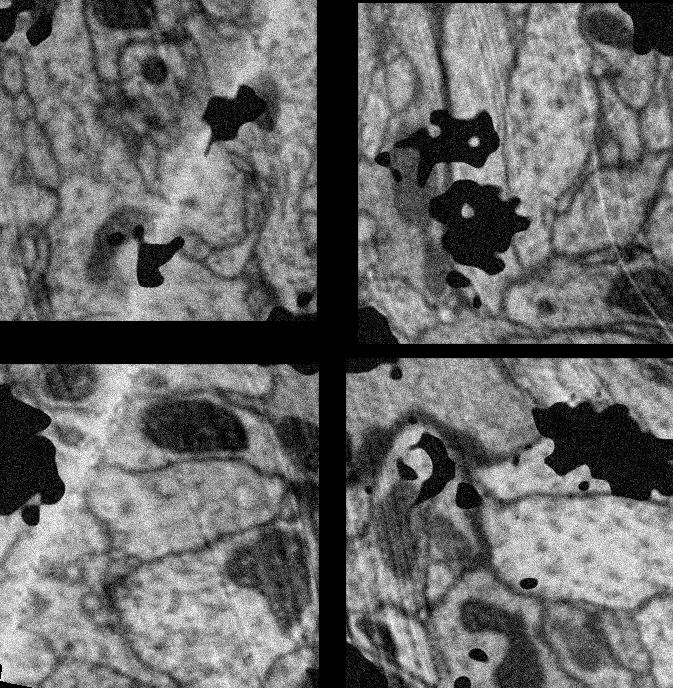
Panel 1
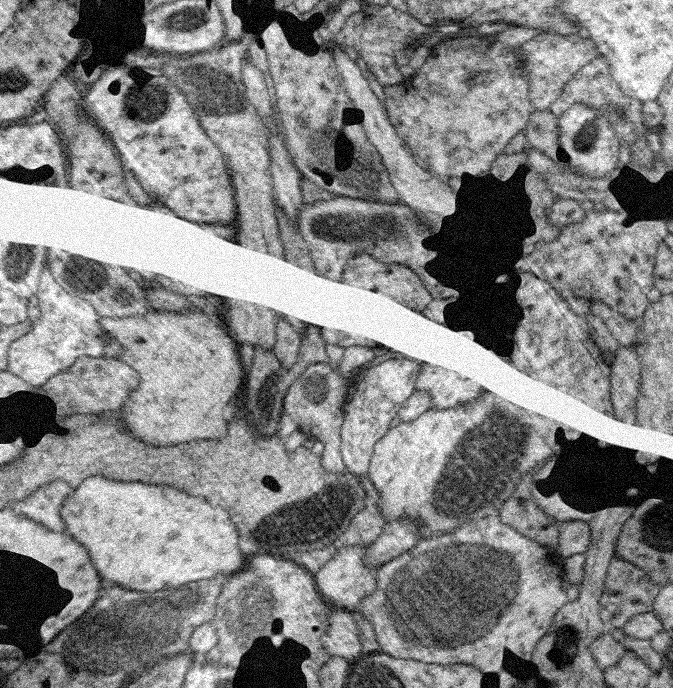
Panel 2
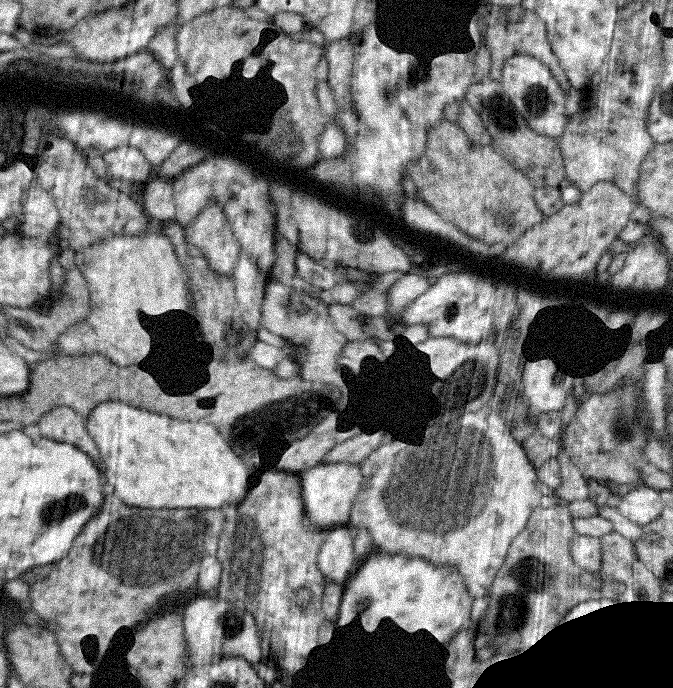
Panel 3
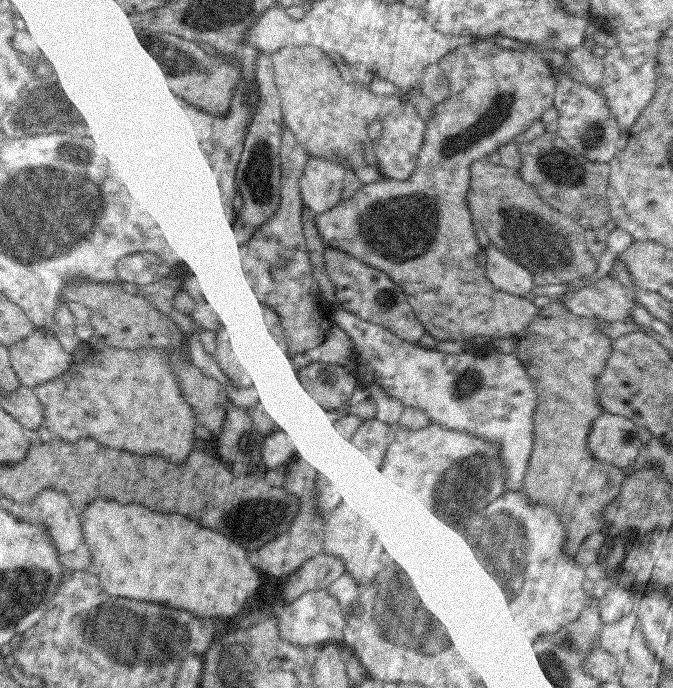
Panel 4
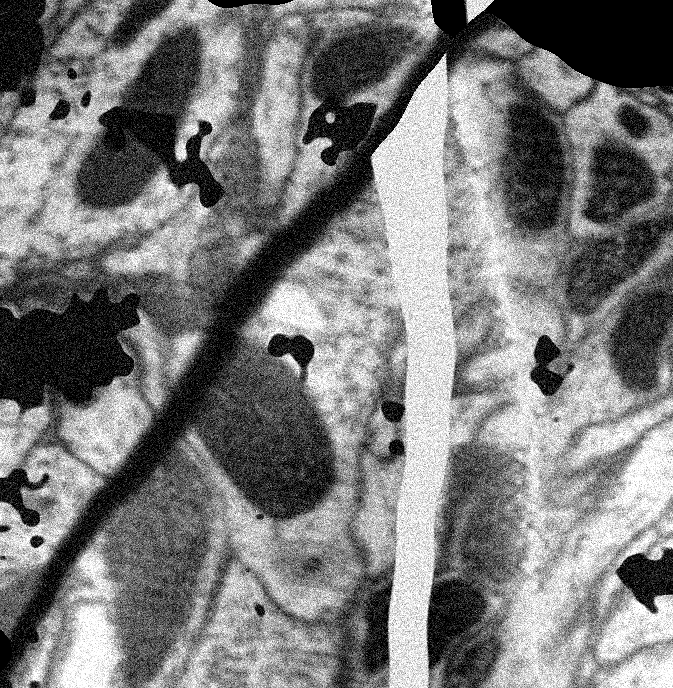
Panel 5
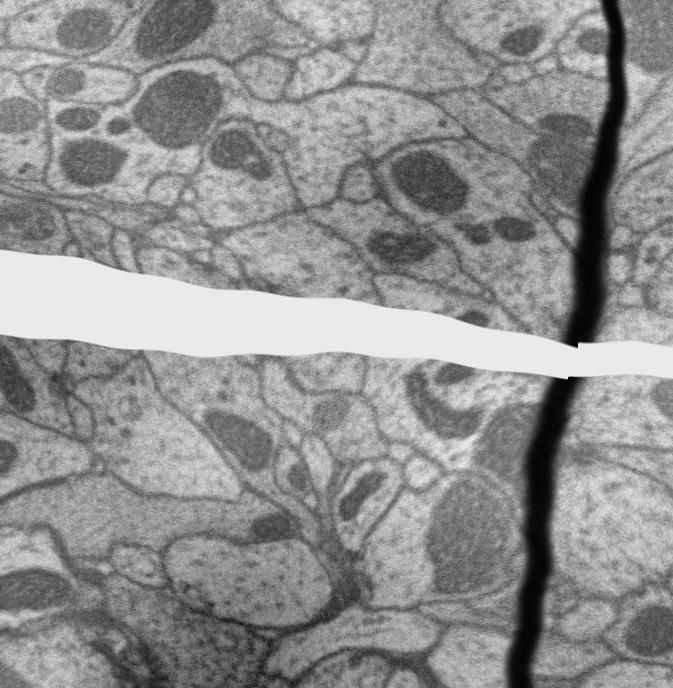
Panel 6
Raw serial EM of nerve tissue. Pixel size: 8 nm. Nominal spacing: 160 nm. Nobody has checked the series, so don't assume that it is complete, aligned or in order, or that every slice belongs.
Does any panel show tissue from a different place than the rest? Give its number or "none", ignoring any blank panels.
5

